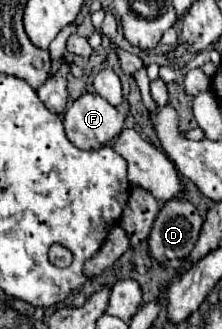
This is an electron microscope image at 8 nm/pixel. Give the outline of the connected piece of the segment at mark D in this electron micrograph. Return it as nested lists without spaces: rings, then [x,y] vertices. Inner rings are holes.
[[[187,200],[165,202],[147,238],[149,256],[159,264],[167,260],[187,258],[187,254],[191,254],[199,238],[201,226],[203,218],[191,202]]]

